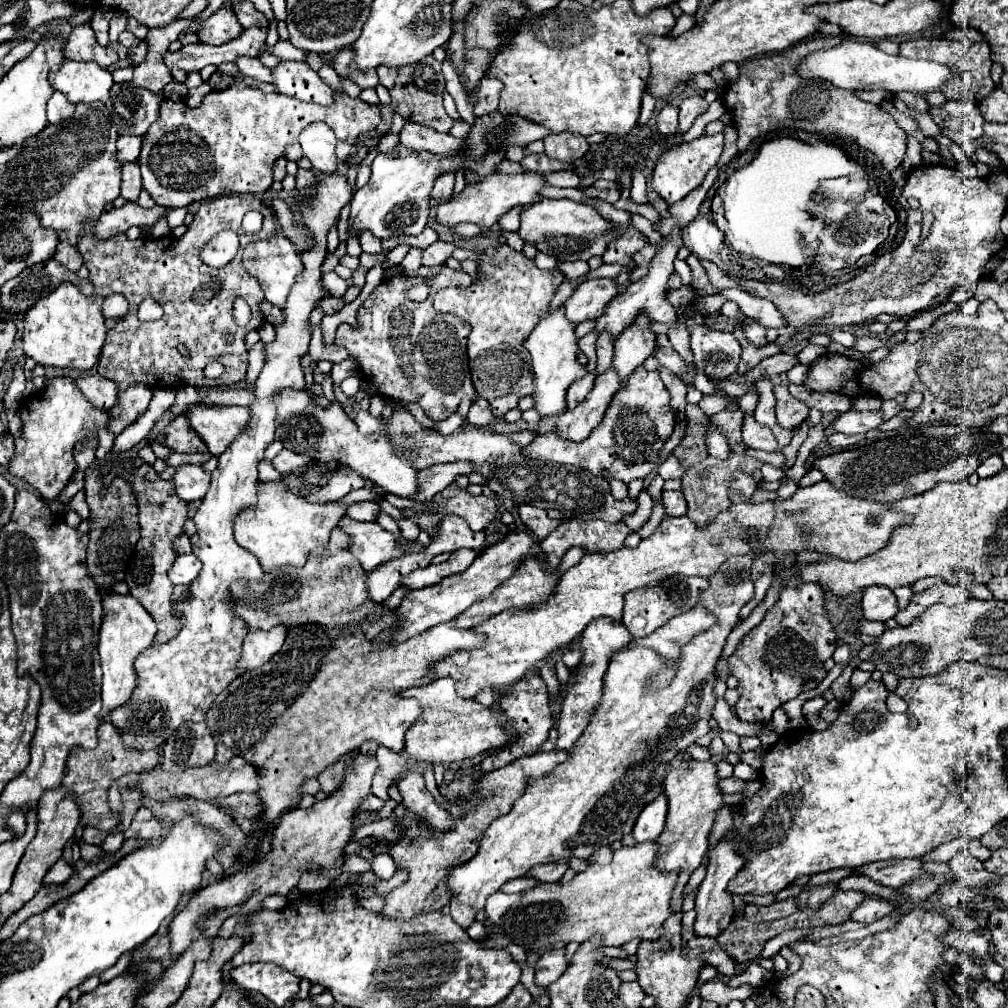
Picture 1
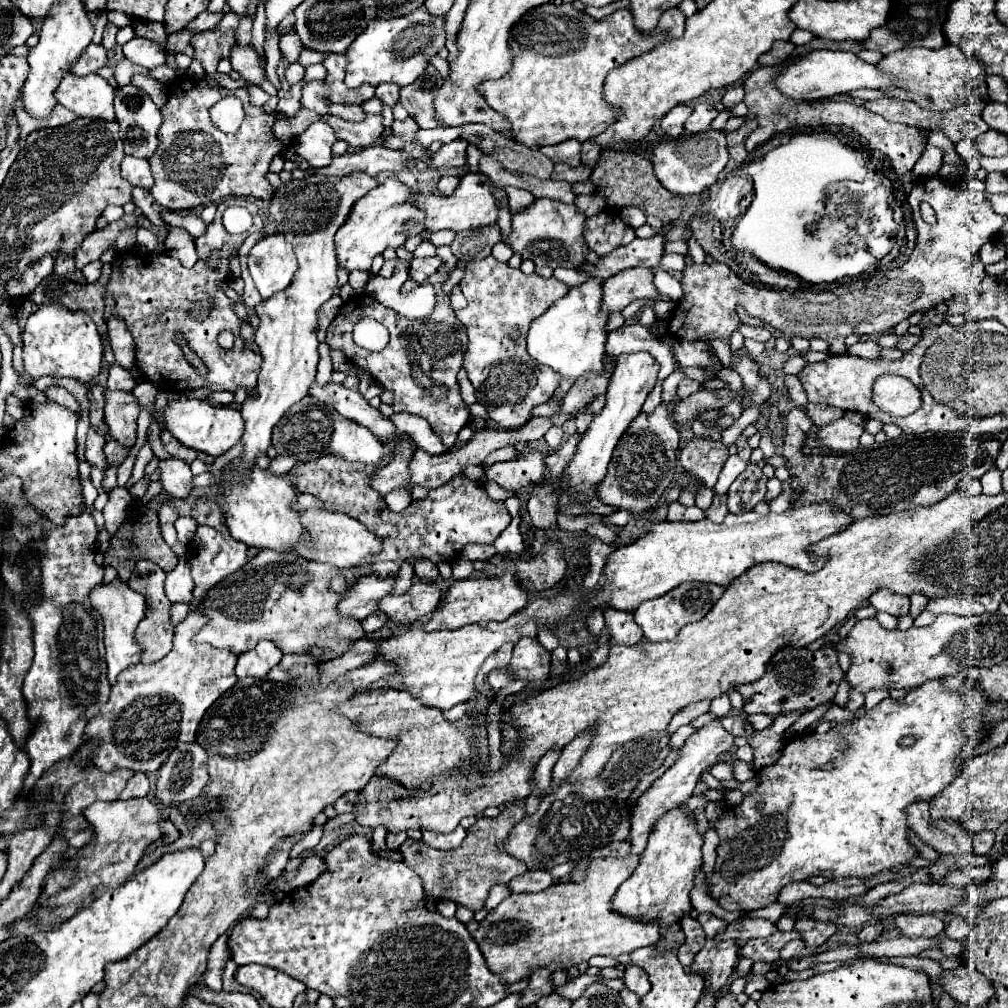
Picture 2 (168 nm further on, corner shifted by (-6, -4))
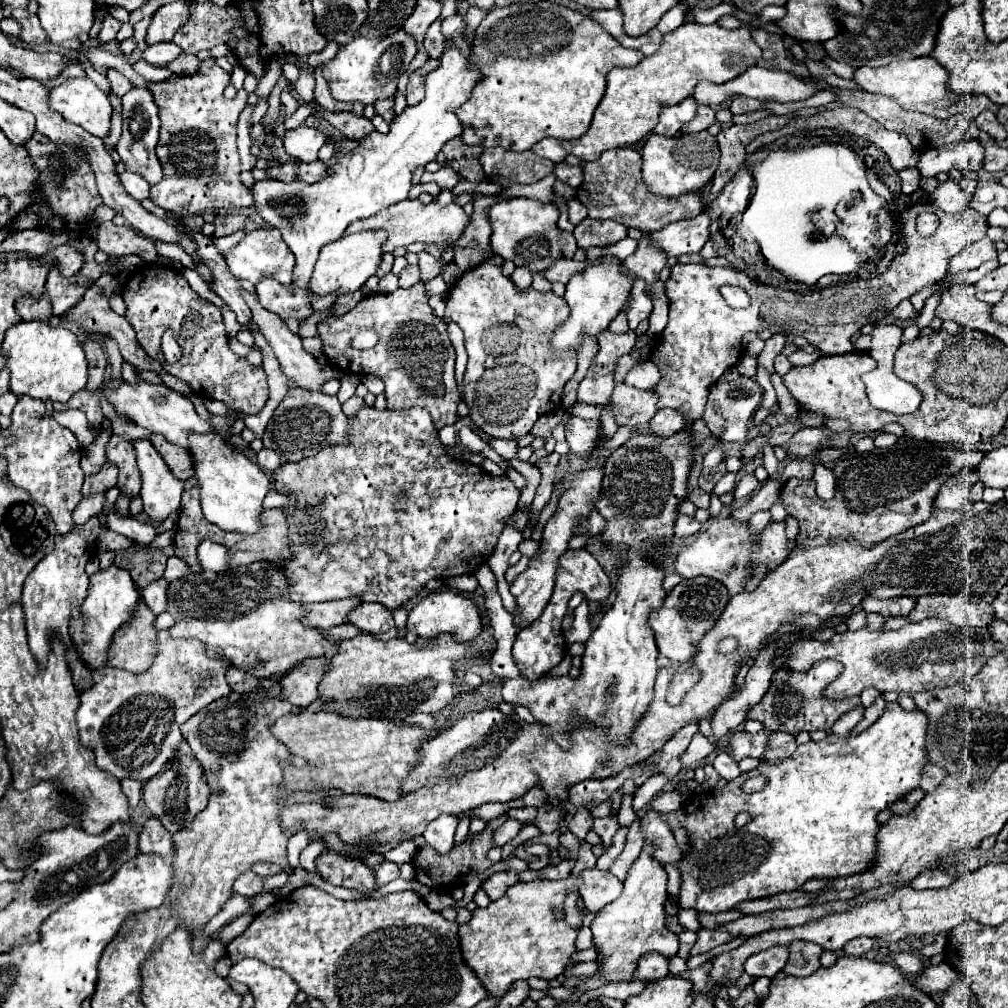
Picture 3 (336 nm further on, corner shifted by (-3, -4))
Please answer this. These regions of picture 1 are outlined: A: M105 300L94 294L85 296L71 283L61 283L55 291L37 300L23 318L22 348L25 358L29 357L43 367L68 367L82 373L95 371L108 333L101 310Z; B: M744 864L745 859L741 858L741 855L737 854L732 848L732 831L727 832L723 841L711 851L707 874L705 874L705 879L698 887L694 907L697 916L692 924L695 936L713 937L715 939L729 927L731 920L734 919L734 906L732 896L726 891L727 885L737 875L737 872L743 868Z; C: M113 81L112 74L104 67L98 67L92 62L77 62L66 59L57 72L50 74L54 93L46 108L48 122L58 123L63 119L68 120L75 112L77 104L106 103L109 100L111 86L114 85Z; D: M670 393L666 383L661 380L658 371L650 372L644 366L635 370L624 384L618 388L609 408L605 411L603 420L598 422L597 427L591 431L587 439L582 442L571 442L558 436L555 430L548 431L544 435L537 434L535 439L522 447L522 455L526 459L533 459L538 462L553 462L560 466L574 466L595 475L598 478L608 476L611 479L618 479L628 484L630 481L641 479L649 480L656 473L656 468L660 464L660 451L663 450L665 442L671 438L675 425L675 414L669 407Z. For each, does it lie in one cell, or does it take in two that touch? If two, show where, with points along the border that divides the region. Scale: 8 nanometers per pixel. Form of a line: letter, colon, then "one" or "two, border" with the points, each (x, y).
A: one
B: one
C: two, border (54, 91), (59, 91), (69, 102), (76, 105)
D: one

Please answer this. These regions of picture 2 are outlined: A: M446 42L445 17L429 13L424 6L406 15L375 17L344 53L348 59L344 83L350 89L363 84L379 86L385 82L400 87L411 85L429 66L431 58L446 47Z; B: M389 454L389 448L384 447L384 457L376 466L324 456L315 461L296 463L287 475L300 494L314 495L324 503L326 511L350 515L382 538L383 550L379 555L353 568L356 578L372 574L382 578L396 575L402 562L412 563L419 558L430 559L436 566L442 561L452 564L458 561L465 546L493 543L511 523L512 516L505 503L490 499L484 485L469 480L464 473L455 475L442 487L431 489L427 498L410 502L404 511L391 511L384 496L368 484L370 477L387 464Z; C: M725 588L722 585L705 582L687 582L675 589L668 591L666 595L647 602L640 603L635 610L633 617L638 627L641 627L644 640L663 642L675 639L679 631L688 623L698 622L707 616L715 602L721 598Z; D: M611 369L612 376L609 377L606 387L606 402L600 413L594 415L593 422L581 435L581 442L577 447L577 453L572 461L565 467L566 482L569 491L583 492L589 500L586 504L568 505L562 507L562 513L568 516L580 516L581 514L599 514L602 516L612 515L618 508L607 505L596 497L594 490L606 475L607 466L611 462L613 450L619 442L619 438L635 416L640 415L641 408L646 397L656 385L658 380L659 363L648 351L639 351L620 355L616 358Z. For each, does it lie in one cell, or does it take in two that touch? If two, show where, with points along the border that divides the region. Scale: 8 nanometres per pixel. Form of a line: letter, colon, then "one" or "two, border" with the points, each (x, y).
A: one
B: one
C: one
D: one

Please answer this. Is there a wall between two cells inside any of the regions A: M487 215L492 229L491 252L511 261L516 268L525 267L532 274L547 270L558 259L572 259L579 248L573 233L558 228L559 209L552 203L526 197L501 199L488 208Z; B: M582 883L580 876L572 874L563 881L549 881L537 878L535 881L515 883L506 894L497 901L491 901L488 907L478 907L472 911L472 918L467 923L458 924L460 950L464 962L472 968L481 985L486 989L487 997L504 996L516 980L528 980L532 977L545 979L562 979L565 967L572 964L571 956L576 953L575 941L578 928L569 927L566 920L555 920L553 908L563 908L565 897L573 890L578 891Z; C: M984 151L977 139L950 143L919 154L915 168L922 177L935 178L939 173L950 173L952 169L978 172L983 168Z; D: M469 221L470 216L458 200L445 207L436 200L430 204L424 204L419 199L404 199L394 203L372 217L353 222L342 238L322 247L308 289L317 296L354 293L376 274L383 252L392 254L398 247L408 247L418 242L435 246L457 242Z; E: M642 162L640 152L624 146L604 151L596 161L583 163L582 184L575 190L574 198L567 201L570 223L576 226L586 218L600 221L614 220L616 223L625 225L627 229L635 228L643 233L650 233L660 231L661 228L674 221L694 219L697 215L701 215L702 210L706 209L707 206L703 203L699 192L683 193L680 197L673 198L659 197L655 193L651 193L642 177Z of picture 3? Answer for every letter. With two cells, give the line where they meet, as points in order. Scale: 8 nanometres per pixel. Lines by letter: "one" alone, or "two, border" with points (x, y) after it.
A: one
B: one
C: one
D: two, border (344, 236), (359, 230), (381, 229), (386, 235), (382, 244), (383, 251)
E: two, border (574, 198), (577, 198), (585, 206), (588, 217)

